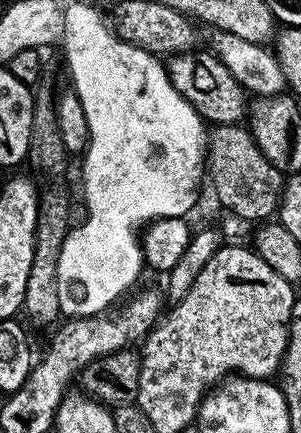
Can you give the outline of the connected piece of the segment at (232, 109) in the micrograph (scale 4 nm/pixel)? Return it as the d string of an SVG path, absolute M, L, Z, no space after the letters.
M202 51L175 52L169 57L168 63L166 64L166 72L170 75L172 86L176 86L176 90L201 114L203 121L207 125L241 125L248 116L248 93L246 89L240 86L240 82L232 76L231 71L228 70L228 66L224 66L224 62L220 62L213 51Z

